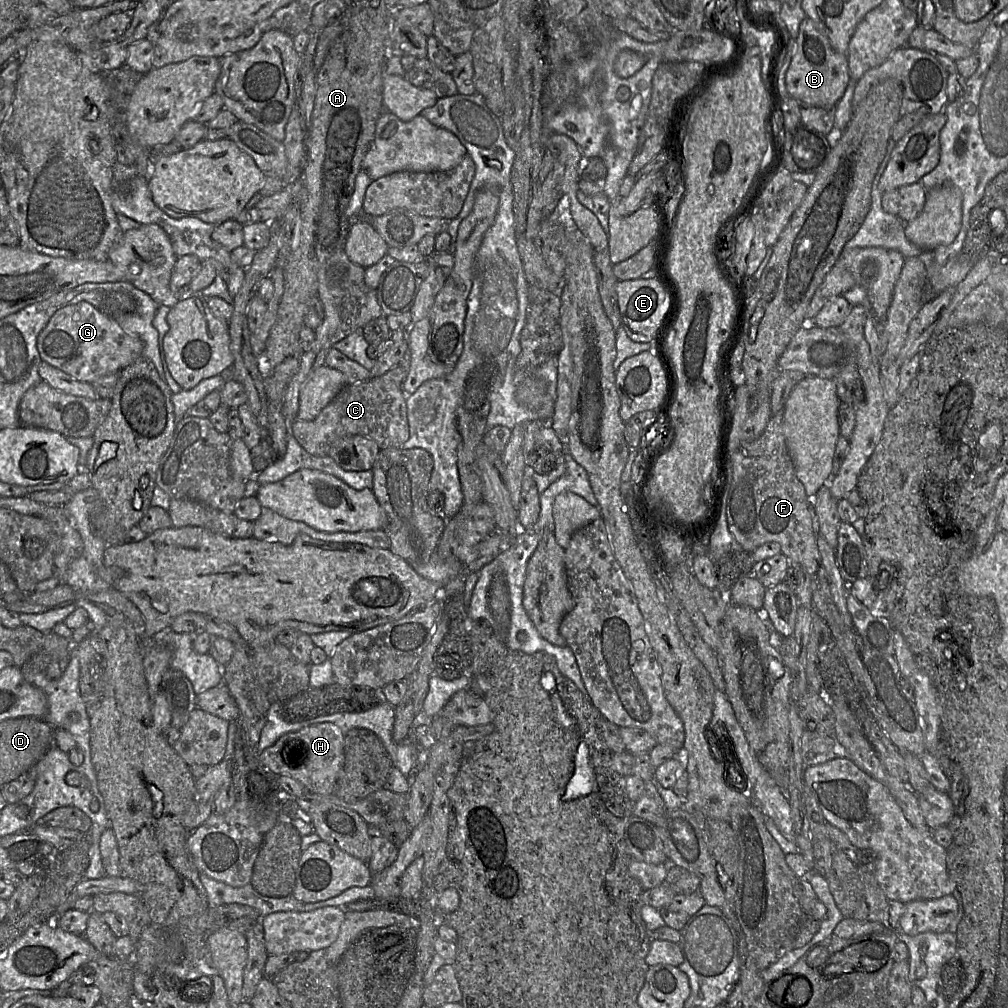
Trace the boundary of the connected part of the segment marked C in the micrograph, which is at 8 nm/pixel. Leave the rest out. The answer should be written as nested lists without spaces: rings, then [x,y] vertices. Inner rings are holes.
[[[400,365],[382,376],[346,385],[312,421],[296,419],[292,434],[308,453],[327,457],[333,443],[349,435],[362,434],[374,439],[379,448],[401,448],[409,439],[406,395],[403,382],[407,372]]]

